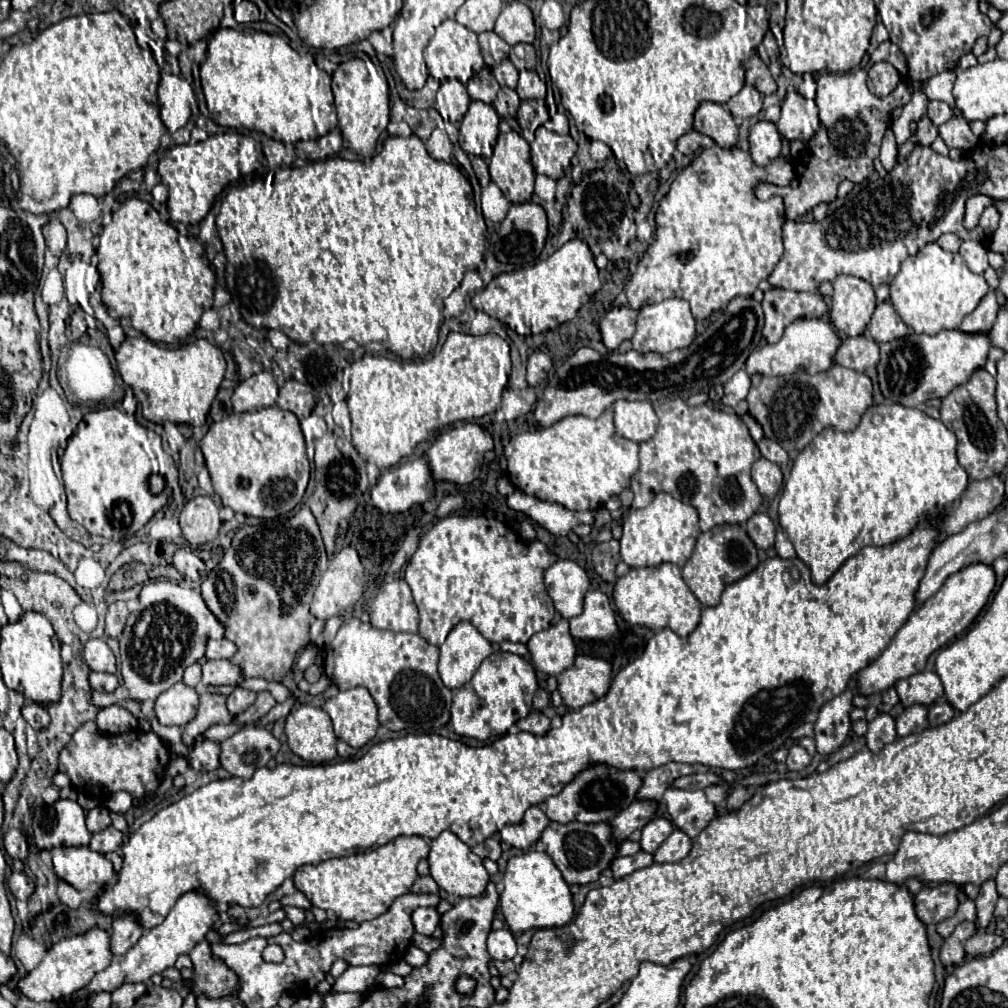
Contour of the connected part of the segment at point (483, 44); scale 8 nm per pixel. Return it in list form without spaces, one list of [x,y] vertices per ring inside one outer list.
[[[482,32],[482,34],[478,34],[478,40],[480,40],[480,50],[484,56],[484,62],[488,66],[496,66],[508,58],[510,46],[496,32]]]

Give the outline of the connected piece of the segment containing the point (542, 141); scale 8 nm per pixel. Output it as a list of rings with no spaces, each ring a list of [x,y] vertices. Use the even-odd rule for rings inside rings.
[[[544,126],[536,130],[536,140],[530,146],[534,172],[550,176],[554,180],[564,176],[564,170],[570,166],[570,160],[576,152],[576,142],[572,136],[560,136],[546,130]]]

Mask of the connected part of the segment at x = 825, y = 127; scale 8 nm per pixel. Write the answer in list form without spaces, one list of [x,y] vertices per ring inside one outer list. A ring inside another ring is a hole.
[[[882,42],[874,54],[872,64],[876,62],[890,62],[900,72],[900,84],[894,88],[892,94],[878,98],[870,94],[866,86],[866,68],[846,74],[824,74],[818,78],[816,90],[816,106],[820,110],[820,128],[806,142],[806,170],[798,170],[798,188],[779,190],[770,182],[758,182],[754,188],[756,198],[768,200],[774,194],[782,197],[785,208],[785,217],[797,220],[811,211],[820,202],[832,202],[836,198],[836,188],[842,180],[852,180],[854,184],[864,182],[874,172],[874,158],[878,158],[880,142],[890,126],[892,118],[890,112],[896,106],[904,106],[910,100],[908,88],[908,64],[900,48],[892,42]]]

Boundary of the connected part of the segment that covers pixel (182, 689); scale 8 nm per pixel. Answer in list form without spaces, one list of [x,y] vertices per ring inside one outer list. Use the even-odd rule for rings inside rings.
[[[176,682],[156,698],[154,712],[158,722],[164,726],[186,726],[196,716],[196,704],[196,690],[184,682]]]

